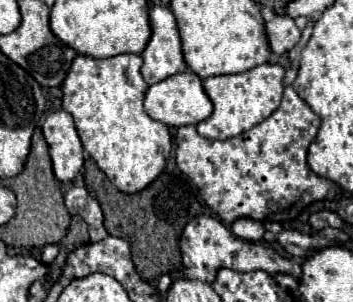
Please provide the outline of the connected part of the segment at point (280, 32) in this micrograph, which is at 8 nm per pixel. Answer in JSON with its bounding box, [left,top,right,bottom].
[265,16,301,54]

